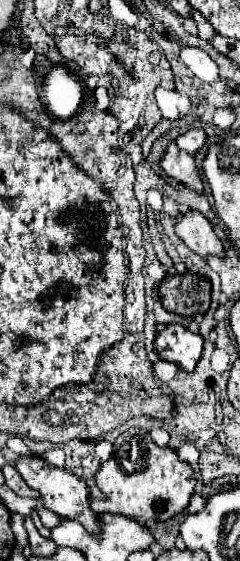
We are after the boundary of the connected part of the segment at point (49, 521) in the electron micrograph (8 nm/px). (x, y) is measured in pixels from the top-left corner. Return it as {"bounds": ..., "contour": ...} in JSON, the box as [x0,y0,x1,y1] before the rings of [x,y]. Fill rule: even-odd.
{"bounds":[39,508,59,530],"contour":[[[41,508],[41,510],[39,510],[39,518],[41,518],[41,524],[43,524],[45,528],[49,528],[49,530],[59,524],[59,516],[57,516],[55,512],[47,510],[47,508]]]}

